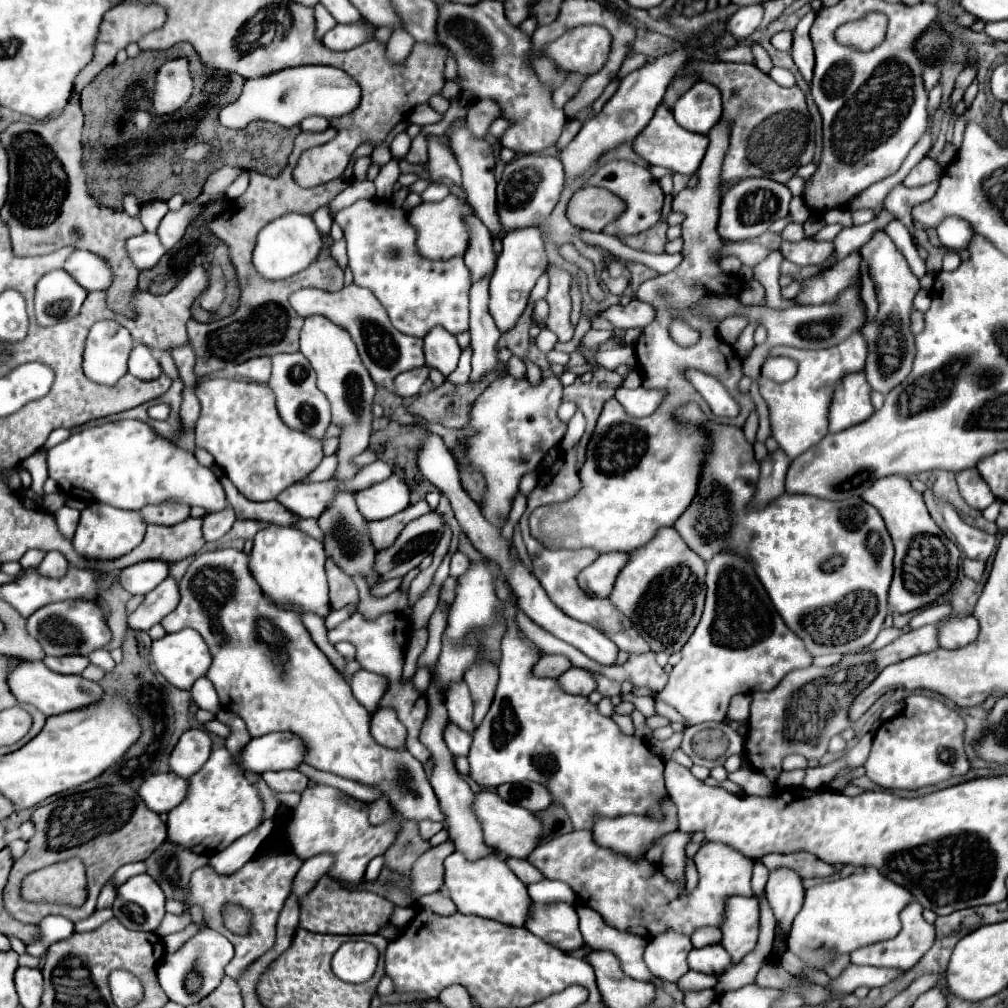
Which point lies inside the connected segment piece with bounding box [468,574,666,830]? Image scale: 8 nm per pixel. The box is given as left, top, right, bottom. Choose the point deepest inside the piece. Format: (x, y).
(534, 731)

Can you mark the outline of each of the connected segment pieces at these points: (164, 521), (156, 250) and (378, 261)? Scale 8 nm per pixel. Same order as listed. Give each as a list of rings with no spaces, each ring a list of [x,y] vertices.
[[[162,502],[156,506],[144,506],[140,514],[146,518],[148,524],[162,524],[162,526],[174,526],[190,518],[190,506],[180,502]]]
[[[144,232],[140,236],[130,238],[126,242],[126,248],[128,248],[130,258],[134,260],[134,264],[140,270],[146,270],[146,268],[156,266],[158,260],[166,254],[166,248],[162,246],[158,234],[150,234],[150,232]]]
[[[380,198],[358,200],[340,210],[334,220],[340,224],[346,238],[354,282],[374,292],[396,330],[416,338],[424,338],[434,326],[442,326],[454,336],[470,330],[470,274],[466,274],[464,260],[430,260],[420,256],[416,248],[416,230],[402,208]]]

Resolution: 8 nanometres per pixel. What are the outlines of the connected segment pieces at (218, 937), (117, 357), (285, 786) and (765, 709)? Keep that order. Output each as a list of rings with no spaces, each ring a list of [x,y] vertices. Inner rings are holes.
[[[202,924],[200,930],[188,942],[184,942],[180,950],[164,956],[164,960],[158,966],[160,986],[164,988],[164,992],[172,1002],[178,1002],[182,1006],[196,1004],[212,992],[212,986],[220,984],[224,966],[232,960],[232,956],[234,956],[234,946],[228,942],[228,938]]]
[[[100,320],[90,328],[84,350],[84,374],[98,382],[112,386],[126,374],[128,354],[132,350],[132,336],[114,320]]]
[[[298,770],[264,772],[264,782],[276,792],[302,792],[308,786],[308,778]]]
[[[928,624],[908,634],[898,636],[892,644],[876,652],[846,654],[840,664],[832,668],[802,668],[786,674],[786,678],[770,692],[754,692],[748,716],[746,752],[744,758],[754,772],[764,774],[770,782],[776,782],[782,774],[782,760],[790,754],[802,754],[808,760],[820,760],[832,736],[850,728],[848,718],[854,698],[876,680],[876,676],[890,664],[898,664],[912,656],[938,648],[936,640],[938,624]]]

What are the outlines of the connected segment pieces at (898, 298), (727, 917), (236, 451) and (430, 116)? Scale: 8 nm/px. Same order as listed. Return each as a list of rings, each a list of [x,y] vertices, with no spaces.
[[[884,230],[874,232],[872,240],[860,248],[860,254],[868,264],[868,274],[874,282],[878,296],[878,314],[874,316],[872,322],[866,322],[862,326],[862,336],[868,342],[868,358],[864,372],[872,390],[880,394],[888,394],[892,388],[904,382],[912,370],[916,346],[914,346],[914,334],[908,328],[910,328],[912,300],[920,290],[920,286],[904,254],[896,248],[896,244],[890,240],[890,236]]]
[[[728,896],[724,906],[724,920],[718,926],[722,932],[722,946],[738,964],[756,948],[760,930],[760,908],[756,896]]]
[[[200,378],[196,396],[202,406],[196,424],[196,446],[210,452],[232,484],[254,502],[274,500],[284,488],[308,476],[324,458],[322,440],[288,428],[266,384],[226,378]]]
[[[420,104],[420,106],[416,106],[416,108],[410,112],[408,122],[414,122],[414,124],[418,124],[418,126],[426,126],[426,124],[438,122],[440,118],[442,118],[442,116],[440,116],[436,110],[432,110],[430,104]]]

